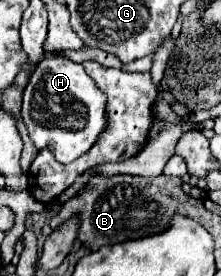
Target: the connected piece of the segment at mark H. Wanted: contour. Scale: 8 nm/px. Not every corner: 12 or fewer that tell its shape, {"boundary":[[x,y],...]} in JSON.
{"boundary":[[52,54],[24,88],[38,150],[86,154],[108,124],[82,64]]}

